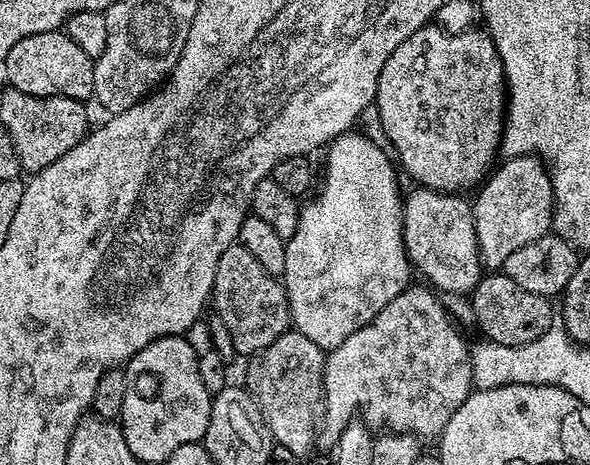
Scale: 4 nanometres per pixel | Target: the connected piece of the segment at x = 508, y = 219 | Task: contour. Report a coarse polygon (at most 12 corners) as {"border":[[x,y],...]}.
{"border":[[537,155],[504,158],[471,203],[484,268],[552,230]]}

